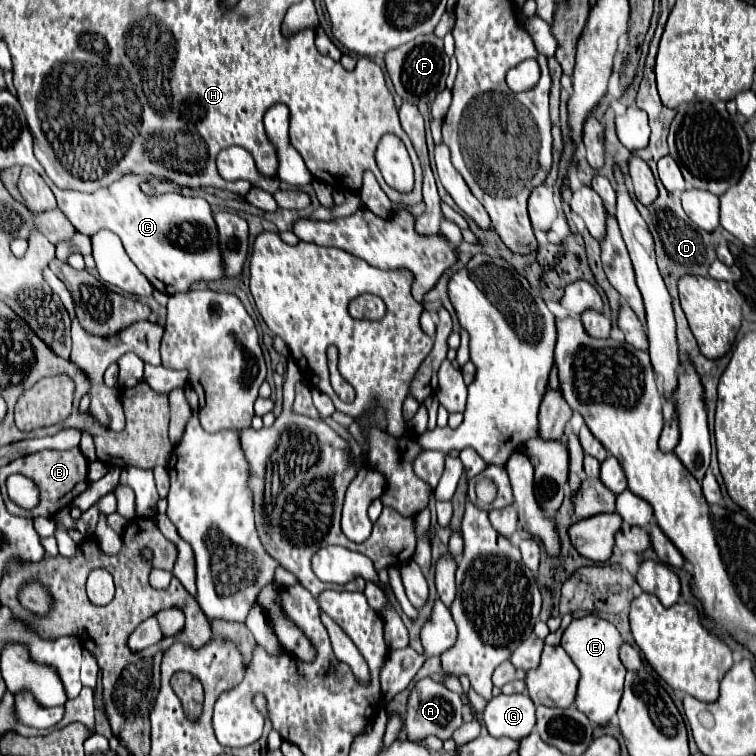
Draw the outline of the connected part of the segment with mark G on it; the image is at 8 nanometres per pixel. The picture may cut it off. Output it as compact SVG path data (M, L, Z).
M497 695L483 711L485 725L493 737L521 741L535 727L535 705L529 695Z

